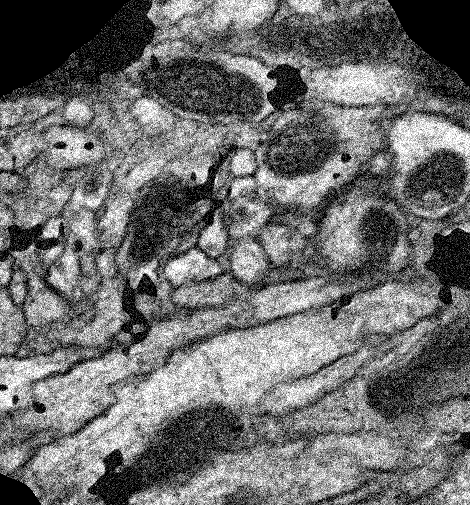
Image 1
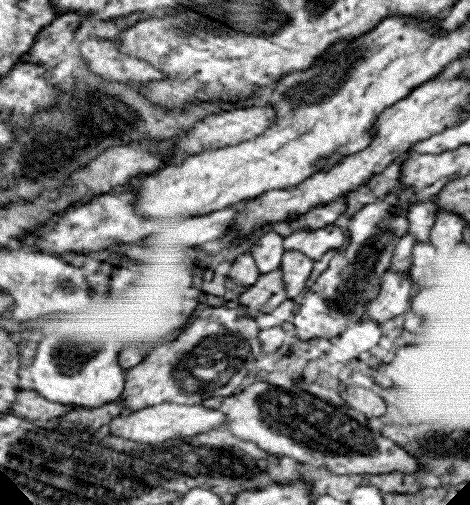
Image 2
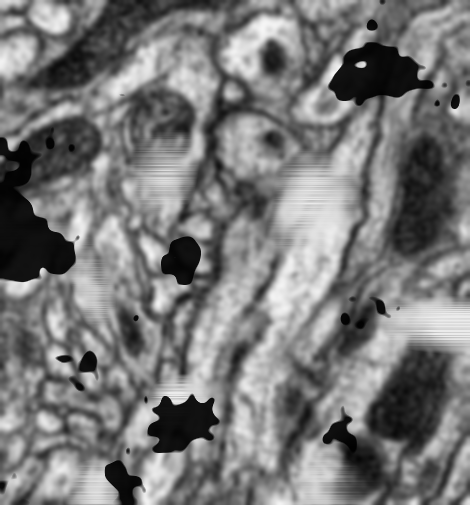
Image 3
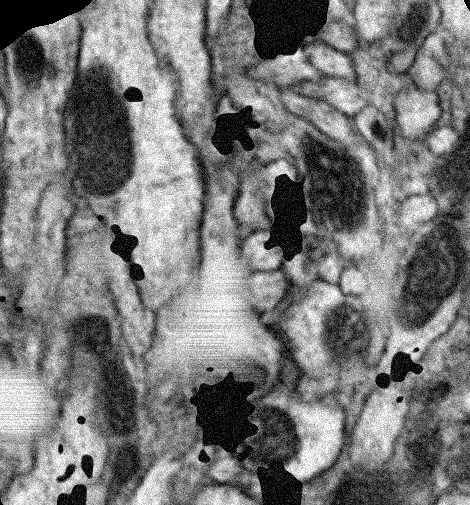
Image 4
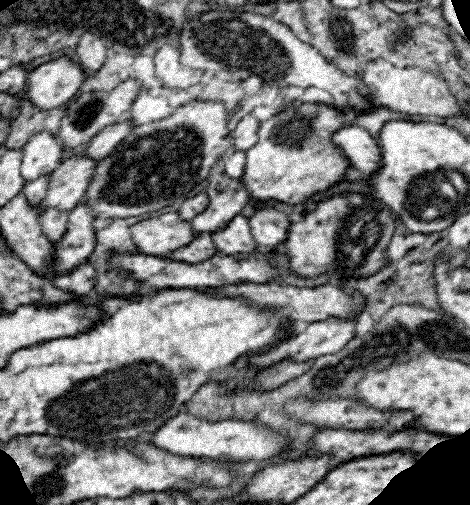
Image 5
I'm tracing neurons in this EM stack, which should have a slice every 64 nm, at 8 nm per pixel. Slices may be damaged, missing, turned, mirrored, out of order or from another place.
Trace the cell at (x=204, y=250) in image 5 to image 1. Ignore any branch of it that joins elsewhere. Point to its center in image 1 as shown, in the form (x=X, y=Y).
(x=215, y=291)

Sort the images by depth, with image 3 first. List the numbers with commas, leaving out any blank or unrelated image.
3, 2, 1, 4, 5

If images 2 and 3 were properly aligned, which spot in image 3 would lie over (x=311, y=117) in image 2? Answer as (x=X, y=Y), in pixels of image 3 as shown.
(x=279, y=373)

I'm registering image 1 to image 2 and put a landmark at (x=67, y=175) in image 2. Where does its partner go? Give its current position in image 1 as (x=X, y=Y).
(x=440, y=342)

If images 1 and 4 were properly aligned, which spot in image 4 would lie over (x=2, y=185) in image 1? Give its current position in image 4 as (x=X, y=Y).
(x=403, y=47)

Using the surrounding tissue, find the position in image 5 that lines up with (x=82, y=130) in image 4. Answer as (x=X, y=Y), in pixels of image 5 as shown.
(x=113, y=421)

